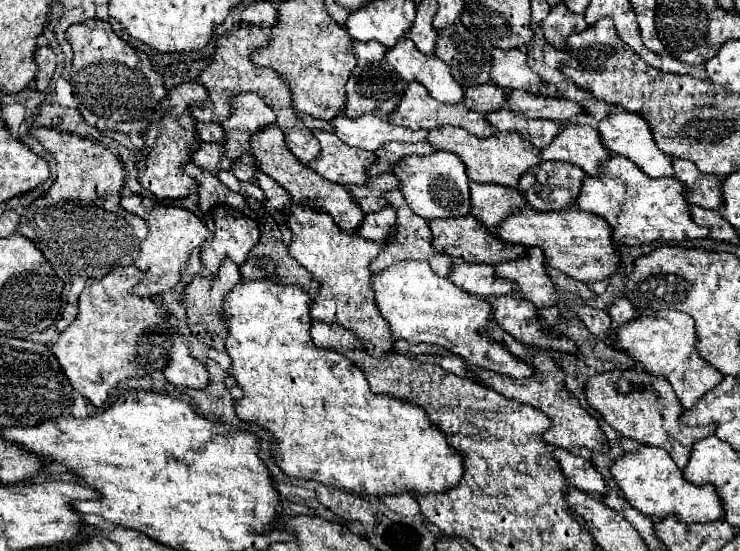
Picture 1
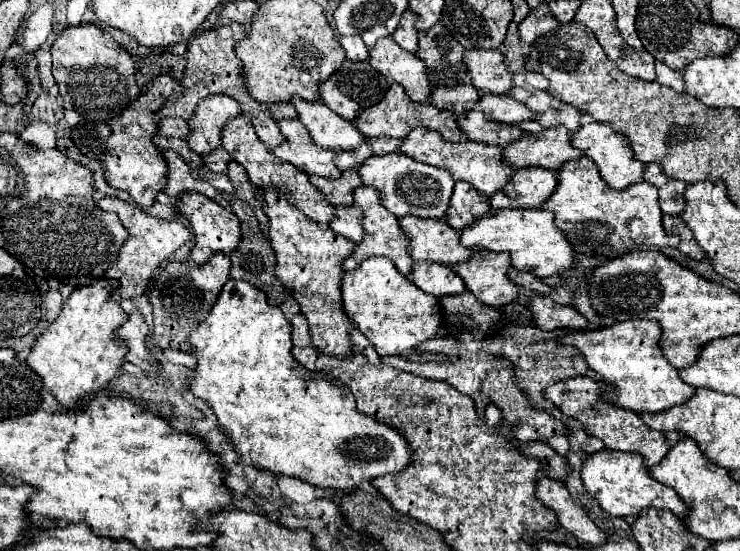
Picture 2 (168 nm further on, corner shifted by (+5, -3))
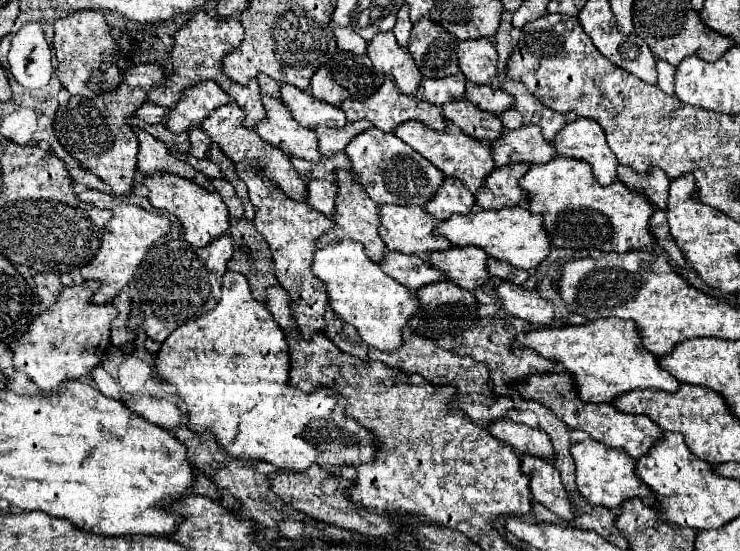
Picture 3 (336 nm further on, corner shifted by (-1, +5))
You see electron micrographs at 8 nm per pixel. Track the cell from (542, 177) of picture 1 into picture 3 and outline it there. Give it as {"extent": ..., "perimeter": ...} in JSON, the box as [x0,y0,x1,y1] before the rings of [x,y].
{"extent":[474,164,530,210],"perimeter":[[[510,164],[496,168],[484,180],[484,186],[474,194],[476,204],[484,210],[498,210],[508,206],[518,206],[526,202],[526,194],[520,190],[518,180],[526,174],[530,166]]]}

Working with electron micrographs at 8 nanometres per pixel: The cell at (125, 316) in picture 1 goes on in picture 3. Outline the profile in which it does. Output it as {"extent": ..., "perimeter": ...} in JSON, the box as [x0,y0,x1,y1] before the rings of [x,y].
{"extent":[10,286,118,392],"perimeter":[[[86,286],[64,288],[50,308],[46,308],[34,320],[30,320],[28,330],[22,336],[12,338],[10,348],[14,352],[16,370],[26,374],[40,390],[58,392],[68,380],[90,376],[90,370],[96,368],[106,358],[106,348],[110,346],[110,322],[118,316],[118,310],[112,304],[94,306],[90,304],[90,296],[92,290]]]}

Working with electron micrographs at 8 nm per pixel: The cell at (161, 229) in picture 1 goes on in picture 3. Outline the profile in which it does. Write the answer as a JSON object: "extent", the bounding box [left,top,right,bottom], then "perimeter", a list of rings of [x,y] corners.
{"extent":[78,190,170,304],"perimeter":[[[84,190],[84,192],[78,194],[78,200],[86,202],[86,204],[92,204],[96,208],[108,208],[108,210],[112,210],[112,218],[106,224],[106,230],[104,230],[98,254],[86,266],[80,268],[80,274],[82,274],[84,280],[98,280],[100,282],[100,288],[92,294],[90,302],[92,304],[106,304],[120,290],[124,290],[130,284],[130,280],[134,278],[140,262],[144,260],[144,256],[148,252],[148,248],[158,238],[162,238],[162,236],[168,234],[170,220],[164,214],[148,212],[148,210],[138,208],[134,204],[126,204],[120,198],[108,196],[104,192],[100,192],[100,190]]]}

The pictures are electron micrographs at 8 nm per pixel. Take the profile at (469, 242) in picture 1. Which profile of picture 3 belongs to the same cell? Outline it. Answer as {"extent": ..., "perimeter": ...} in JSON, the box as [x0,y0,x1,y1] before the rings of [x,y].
{"extent":[378,204,450,258],"perimeter":[[[388,204],[388,206],[378,208],[378,216],[380,216],[380,238],[388,250],[396,250],[402,254],[416,254],[416,256],[424,258],[424,256],[428,256],[428,252],[450,248],[450,242],[446,238],[432,234],[438,222],[420,206]]]}

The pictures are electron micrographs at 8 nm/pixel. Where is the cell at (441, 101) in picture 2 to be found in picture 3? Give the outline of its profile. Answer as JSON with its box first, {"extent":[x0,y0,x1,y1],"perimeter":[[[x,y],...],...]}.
{"extent":[414,74,466,106],"perimeter":[[[456,74],[456,76],[448,76],[448,78],[438,78],[438,80],[424,80],[416,88],[414,98],[442,106],[446,102],[462,100],[464,90],[466,90],[466,78],[464,78],[464,74]]]}

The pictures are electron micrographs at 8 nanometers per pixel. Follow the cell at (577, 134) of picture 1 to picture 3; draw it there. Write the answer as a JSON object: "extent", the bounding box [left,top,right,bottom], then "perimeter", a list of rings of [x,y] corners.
{"extent":[492,124,556,166],"perimeter":[[[524,124],[518,130],[504,130],[502,136],[492,142],[492,160],[496,166],[516,162],[546,164],[552,158],[556,158],[552,142],[544,140],[540,128],[534,124]]]}

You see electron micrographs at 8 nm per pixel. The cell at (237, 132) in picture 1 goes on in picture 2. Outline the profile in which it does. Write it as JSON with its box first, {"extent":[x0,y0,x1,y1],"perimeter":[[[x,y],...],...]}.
{"extent":[188,94,240,156],"perimeter":[[[214,94],[208,96],[204,102],[198,102],[194,118],[188,120],[192,128],[188,146],[202,156],[220,148],[220,134],[226,122],[236,116],[240,116],[240,106],[234,98]]]}

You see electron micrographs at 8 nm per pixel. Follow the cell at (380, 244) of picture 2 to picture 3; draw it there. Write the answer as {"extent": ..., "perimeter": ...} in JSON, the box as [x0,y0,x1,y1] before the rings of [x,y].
{"extent":[316,170,388,262],"perimeter":[[[334,170],[334,174],[336,174],[336,188],[338,188],[338,192],[336,192],[336,200],[334,200],[334,216],[332,216],[332,220],[334,220],[334,226],[332,226],[332,230],[328,230],[326,234],[322,234],[320,238],[318,238],[318,242],[316,242],[316,246],[318,248],[324,248],[324,246],[328,246],[328,244],[332,244],[332,242],[338,242],[338,240],[344,240],[344,238],[350,238],[350,240],[356,240],[356,242],[362,242],[364,246],[366,246],[366,256],[370,258],[370,260],[374,260],[374,262],[380,262],[382,260],[382,256],[388,252],[386,250],[386,246],[382,244],[382,240],[380,240],[380,236],[378,236],[378,204],[374,204],[370,198],[368,198],[368,194],[364,192],[364,188],[350,176],[350,172],[348,170]]]}

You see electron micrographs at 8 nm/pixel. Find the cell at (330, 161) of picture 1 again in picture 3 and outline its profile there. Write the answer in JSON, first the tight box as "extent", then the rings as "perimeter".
{"extent":[254,96,322,162],"perimeter":[[[262,96],[262,104],[266,110],[266,118],[258,122],[258,128],[254,130],[268,144],[280,148],[288,156],[296,156],[296,158],[304,158],[312,162],[318,162],[322,158],[318,152],[316,134],[300,126],[280,100],[272,96]]]}

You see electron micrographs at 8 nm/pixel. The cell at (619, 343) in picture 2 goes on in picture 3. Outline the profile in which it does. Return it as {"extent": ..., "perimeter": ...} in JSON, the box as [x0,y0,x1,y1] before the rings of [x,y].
{"extent":[510,318,680,402],"perimeter":[[[602,318],[580,326],[532,330],[520,334],[510,348],[528,348],[542,358],[562,364],[574,386],[578,386],[578,396],[584,402],[612,402],[616,396],[636,388],[660,388],[666,392],[676,392],[680,386],[678,380],[658,366],[656,356],[642,346],[636,324],[622,318]]]}

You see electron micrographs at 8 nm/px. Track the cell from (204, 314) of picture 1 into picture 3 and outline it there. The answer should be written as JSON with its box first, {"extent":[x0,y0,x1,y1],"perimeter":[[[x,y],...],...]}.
{"extent":[134,234,232,342],"perimeter":[[[228,234],[216,238],[204,248],[190,246],[182,238],[160,238],[146,252],[146,258],[142,260],[142,266],[138,266],[138,274],[134,278],[134,286],[140,294],[138,310],[146,336],[156,342],[164,342],[172,330],[190,318],[198,318],[212,310],[218,304],[222,274],[226,272],[230,258],[232,238]]]}

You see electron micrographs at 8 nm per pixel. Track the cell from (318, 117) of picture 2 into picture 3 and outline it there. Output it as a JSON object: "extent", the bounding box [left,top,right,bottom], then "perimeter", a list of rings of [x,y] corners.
{"extent":[280,84,346,128],"perimeter":[[[282,84],[280,94],[282,94],[284,106],[292,112],[294,120],[298,120],[298,124],[302,124],[306,128],[316,126],[316,124],[328,124],[328,126],[346,124],[346,116],[340,108],[336,108],[328,102],[320,102],[320,100],[312,98],[308,92],[302,92],[292,84]]]}

